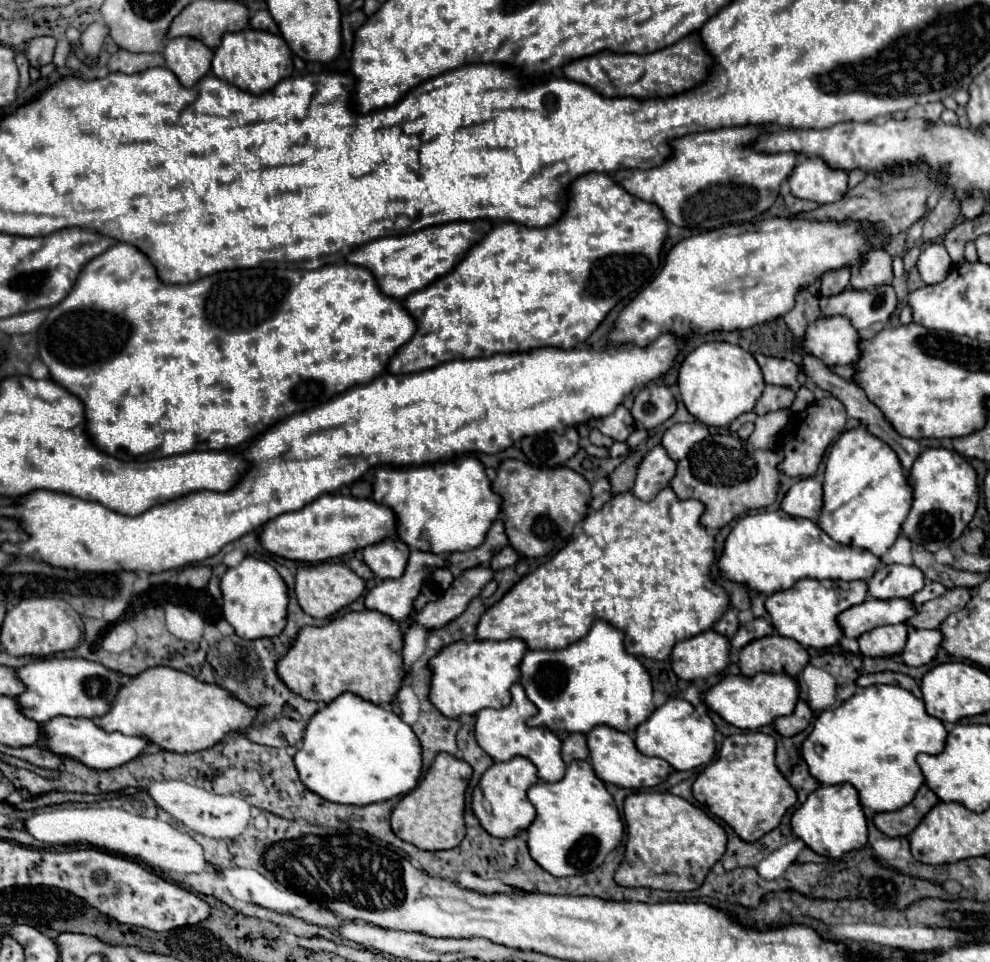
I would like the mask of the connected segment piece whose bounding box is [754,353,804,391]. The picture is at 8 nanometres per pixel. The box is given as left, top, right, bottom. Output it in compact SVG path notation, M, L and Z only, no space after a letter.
M754 353L754 359L758 361L764 381L770 385L788 385L794 391L800 389L798 375L804 373L802 365L796 365L788 359L776 359L776 357L766 357L762 353Z

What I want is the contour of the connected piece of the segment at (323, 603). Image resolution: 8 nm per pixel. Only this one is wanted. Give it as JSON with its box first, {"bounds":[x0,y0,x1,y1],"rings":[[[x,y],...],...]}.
{"bounds":[294,563,364,619],"rings":[[[318,563],[318,565],[302,565],[296,571],[296,585],[294,585],[294,593],[296,599],[302,607],[304,613],[324,619],[334,615],[338,609],[350,605],[352,601],[356,601],[362,593],[364,593],[364,579],[360,579],[350,567],[346,567],[344,563]]]}

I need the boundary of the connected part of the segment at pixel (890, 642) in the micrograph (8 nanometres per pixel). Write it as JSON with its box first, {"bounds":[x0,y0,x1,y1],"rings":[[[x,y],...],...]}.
{"bounds":[858,623,908,657],"rings":[[[904,623],[876,627],[876,629],[858,637],[860,653],[868,655],[868,657],[896,655],[904,649],[906,635],[908,635],[908,625],[904,625]]]}

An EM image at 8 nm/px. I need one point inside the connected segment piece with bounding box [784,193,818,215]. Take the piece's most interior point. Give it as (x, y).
(794, 205)

